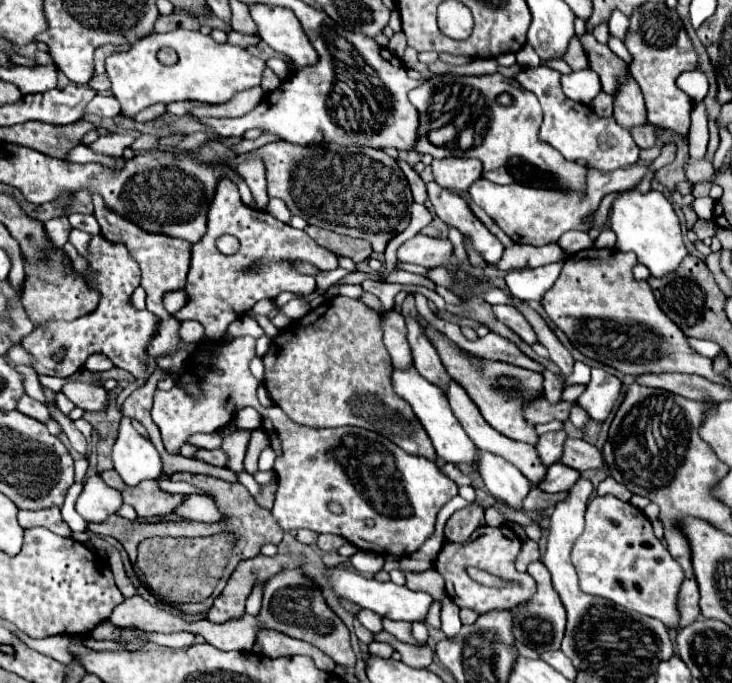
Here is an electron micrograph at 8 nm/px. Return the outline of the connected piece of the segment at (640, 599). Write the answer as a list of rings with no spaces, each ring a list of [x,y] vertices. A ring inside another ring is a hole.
[[[613,495],[593,497],[587,505],[585,529],[573,545],[571,559],[585,593],[659,619],[669,629],[677,627],[677,593],[683,577],[681,567],[653,535],[647,517],[631,503]]]

